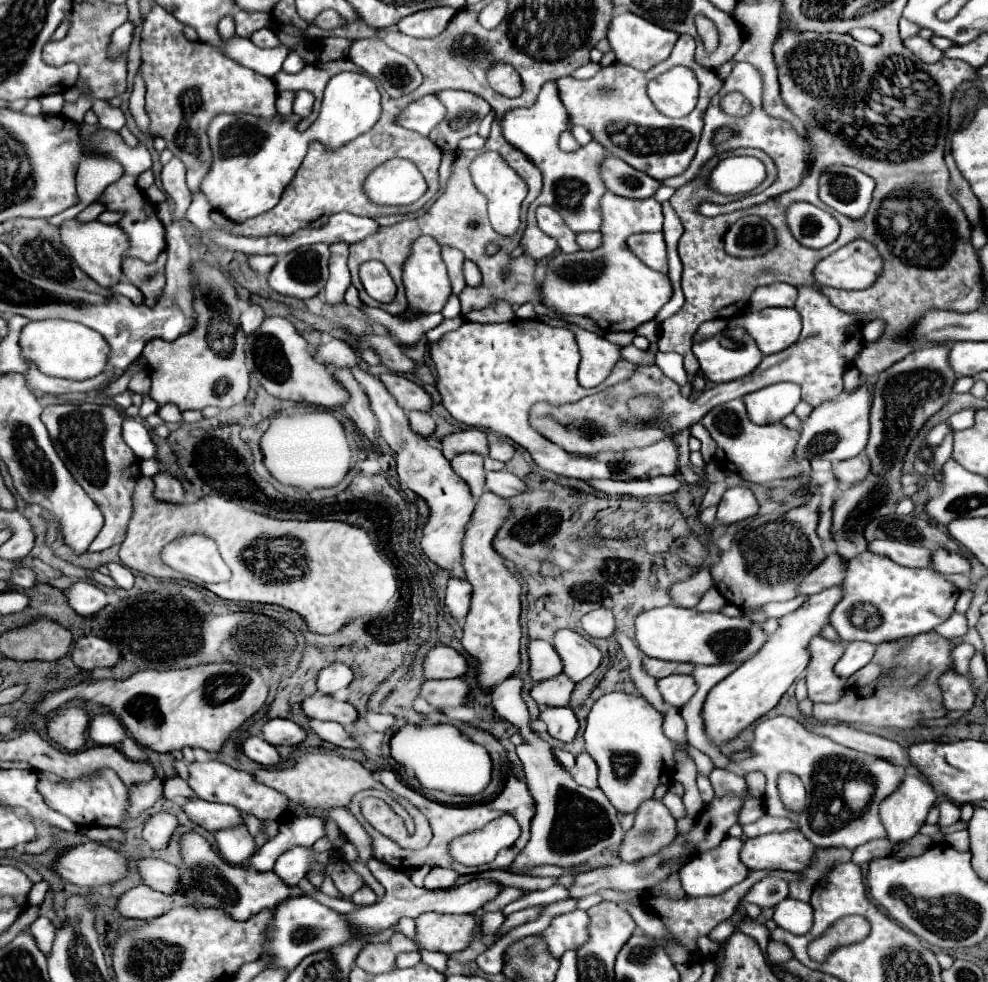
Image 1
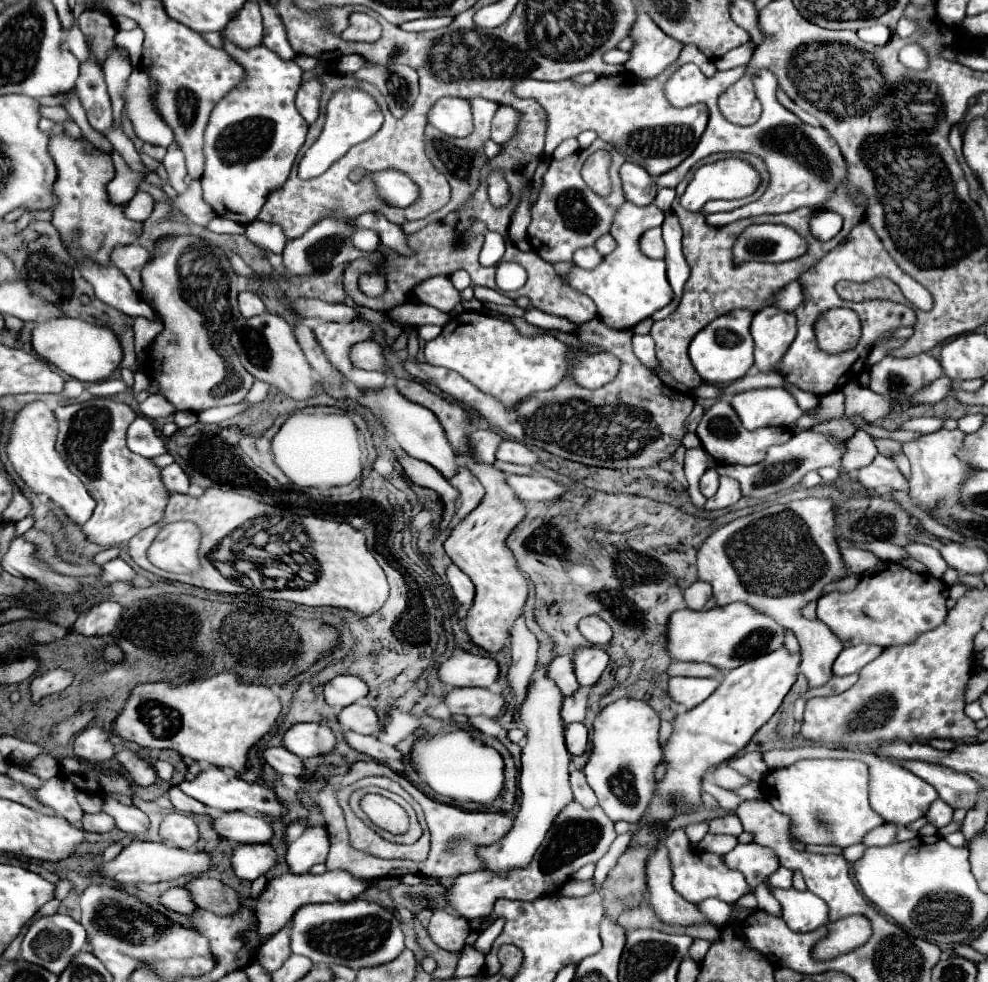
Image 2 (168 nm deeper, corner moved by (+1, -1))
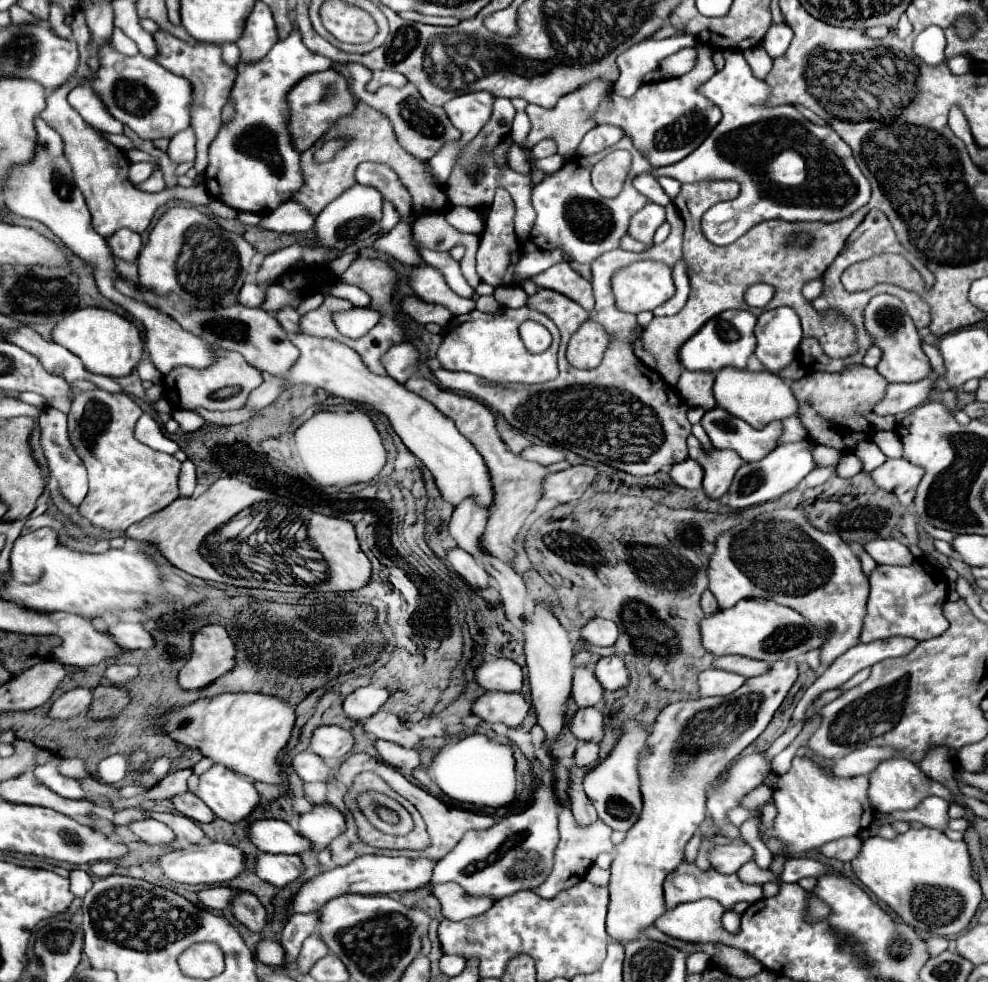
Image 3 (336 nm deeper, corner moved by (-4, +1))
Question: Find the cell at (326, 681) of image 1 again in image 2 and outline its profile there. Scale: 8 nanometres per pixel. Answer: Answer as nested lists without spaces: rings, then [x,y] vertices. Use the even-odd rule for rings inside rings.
[[[353,675],[335,677],[325,685],[325,701],[335,709],[353,705],[357,699],[367,697],[367,693],[369,693],[369,687],[359,677],[353,677]]]

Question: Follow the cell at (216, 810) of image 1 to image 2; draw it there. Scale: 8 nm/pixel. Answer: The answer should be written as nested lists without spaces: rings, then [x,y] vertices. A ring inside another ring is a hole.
[[[221,813],[217,819],[213,819],[213,827],[219,835],[223,835],[229,841],[235,841],[237,845],[271,843],[273,839],[271,825],[257,815]]]

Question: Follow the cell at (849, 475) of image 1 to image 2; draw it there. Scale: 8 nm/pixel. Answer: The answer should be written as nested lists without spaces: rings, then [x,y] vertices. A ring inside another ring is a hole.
[[[877,455],[875,461],[869,467],[859,469],[857,479],[867,489],[889,487],[889,489],[909,491],[909,485],[907,485],[905,475],[899,471],[899,467],[893,463],[893,459],[889,459],[885,455]]]

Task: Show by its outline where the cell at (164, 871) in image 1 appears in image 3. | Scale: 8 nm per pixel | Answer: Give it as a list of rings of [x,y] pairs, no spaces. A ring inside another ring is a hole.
[[[238,891],[230,903],[232,915],[252,931],[260,931],[266,923],[266,911],[256,895],[250,891]]]

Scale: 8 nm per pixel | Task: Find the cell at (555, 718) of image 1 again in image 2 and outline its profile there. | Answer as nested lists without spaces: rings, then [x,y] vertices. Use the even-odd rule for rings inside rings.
[[[583,723],[565,727],[565,743],[571,755],[583,755],[587,749],[587,727]]]

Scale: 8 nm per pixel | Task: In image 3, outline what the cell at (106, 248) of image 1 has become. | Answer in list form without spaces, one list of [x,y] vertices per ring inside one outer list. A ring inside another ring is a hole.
[[[76,75],[64,87],[58,87],[56,91],[50,91],[48,97],[46,97],[46,109],[40,113],[40,117],[56,133],[60,133],[60,137],[64,139],[64,157],[68,159],[68,163],[72,167],[76,187],[80,187],[80,191],[86,199],[86,205],[92,213],[92,227],[98,235],[108,239],[118,229],[130,229],[134,233],[144,233],[148,229],[154,213],[158,211],[158,207],[166,205],[168,201],[174,201],[174,199],[186,201],[186,203],[192,203],[192,205],[206,205],[210,201],[210,193],[206,191],[204,185],[170,187],[170,189],[164,189],[160,193],[146,193],[146,191],[140,191],[140,189],[132,187],[126,179],[128,165],[130,165],[126,155],[118,147],[108,143],[94,127],[84,123],[80,113],[68,105],[66,95],[78,83],[78,79],[80,77]]]

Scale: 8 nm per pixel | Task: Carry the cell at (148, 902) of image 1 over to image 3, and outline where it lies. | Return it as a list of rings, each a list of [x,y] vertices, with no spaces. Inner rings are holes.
[[[208,887],[208,889],[198,891],[198,901],[204,907],[216,907],[214,911],[220,911],[230,905],[230,899],[234,895],[236,895],[236,891],[228,889],[228,887]]]

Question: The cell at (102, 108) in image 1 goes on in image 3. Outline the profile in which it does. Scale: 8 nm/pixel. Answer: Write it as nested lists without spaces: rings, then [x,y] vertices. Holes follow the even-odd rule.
[[[134,163],[134,165],[130,167],[130,171],[128,171],[128,181],[130,181],[132,185],[140,185],[142,181],[148,179],[150,171],[152,171],[152,167],[150,167],[148,163]]]

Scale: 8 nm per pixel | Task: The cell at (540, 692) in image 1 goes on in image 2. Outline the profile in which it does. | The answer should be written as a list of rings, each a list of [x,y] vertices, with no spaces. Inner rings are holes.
[[[579,689],[579,693],[575,693],[575,697],[565,697],[563,699],[563,709],[561,709],[561,717],[563,721],[569,723],[583,723],[585,715],[587,715],[587,695],[589,689]]]

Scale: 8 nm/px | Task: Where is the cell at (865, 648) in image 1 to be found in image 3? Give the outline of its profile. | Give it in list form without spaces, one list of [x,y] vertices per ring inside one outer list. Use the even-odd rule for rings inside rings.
[[[890,637],[890,639],[884,639],[884,641],[872,641],[872,643],[858,643],[858,645],[854,645],[854,647],[848,649],[844,655],[840,655],[830,667],[826,667],[826,671],[814,681],[814,685],[810,685],[810,687],[806,689],[806,693],[802,695],[802,699],[798,701],[798,705],[796,705],[796,709],[794,709],[792,725],[794,725],[796,721],[804,719],[804,711],[806,711],[806,707],[808,707],[808,705],[812,703],[812,699],[818,697],[820,693],[824,693],[824,691],[828,691],[828,689],[834,689],[834,687],[840,687],[840,685],[846,683],[850,677],[854,677],[858,671],[862,671],[864,667],[872,667],[874,663],[884,661],[884,659],[888,659],[888,657],[906,655],[910,649],[916,647],[916,643],[918,643],[918,641],[908,639],[908,637]]]

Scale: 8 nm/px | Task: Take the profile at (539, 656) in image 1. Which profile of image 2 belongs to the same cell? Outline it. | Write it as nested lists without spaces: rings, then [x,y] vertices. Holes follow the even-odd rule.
[[[565,655],[555,657],[547,667],[547,675],[559,685],[563,695],[573,695],[577,689],[581,689],[581,685],[577,683],[575,671],[573,671],[571,657],[565,657]]]

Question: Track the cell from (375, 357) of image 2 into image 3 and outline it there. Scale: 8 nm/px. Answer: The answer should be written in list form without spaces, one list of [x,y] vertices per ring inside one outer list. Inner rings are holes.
[[[410,343],[392,345],[382,355],[382,365],[392,379],[396,379],[398,383],[404,383],[408,381],[408,377],[416,375],[418,371],[418,351]]]

